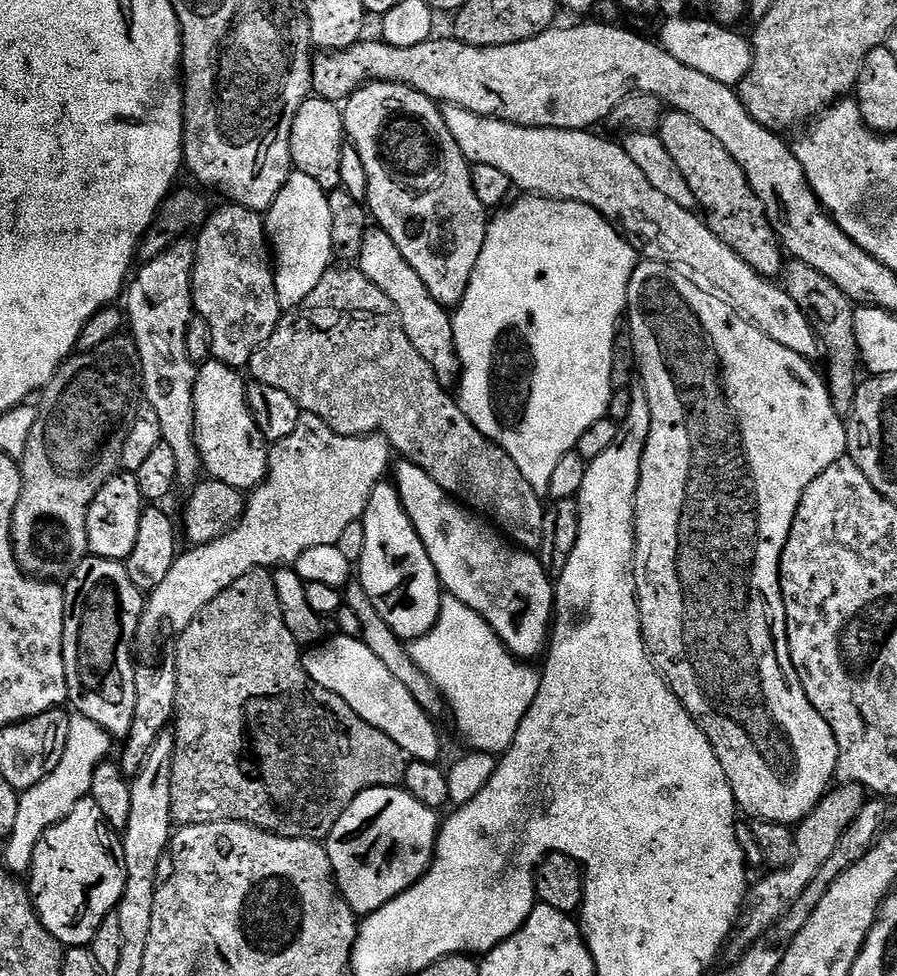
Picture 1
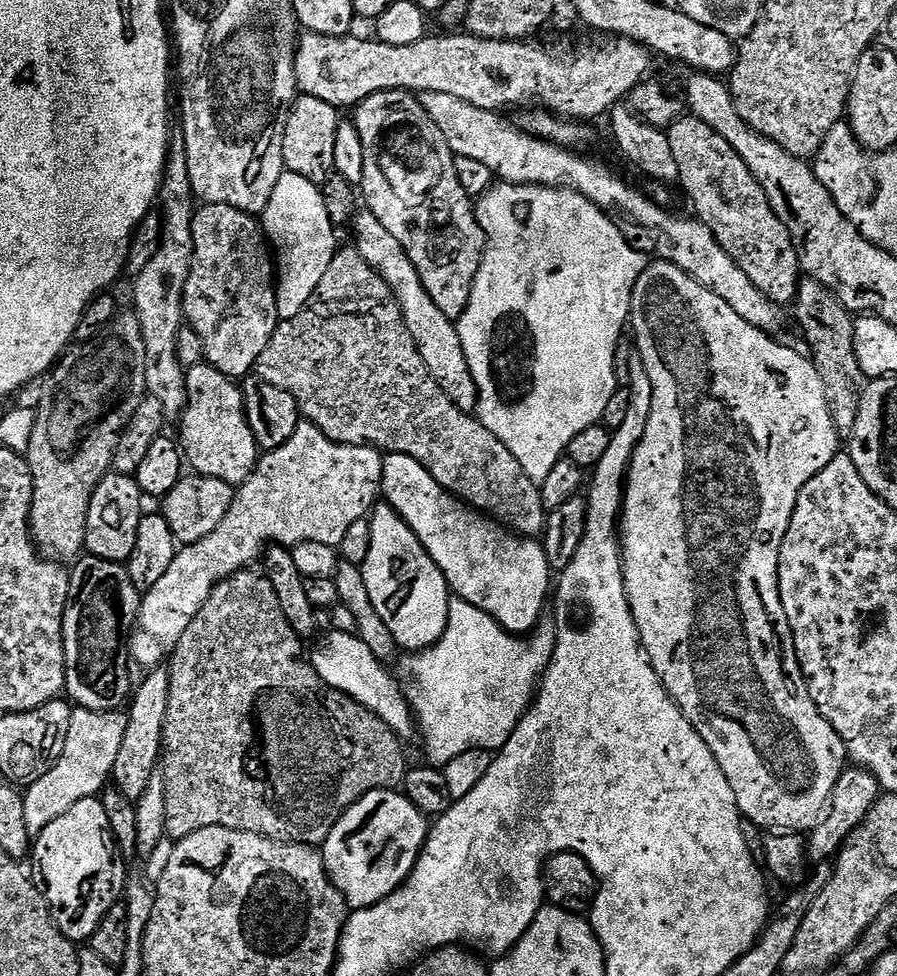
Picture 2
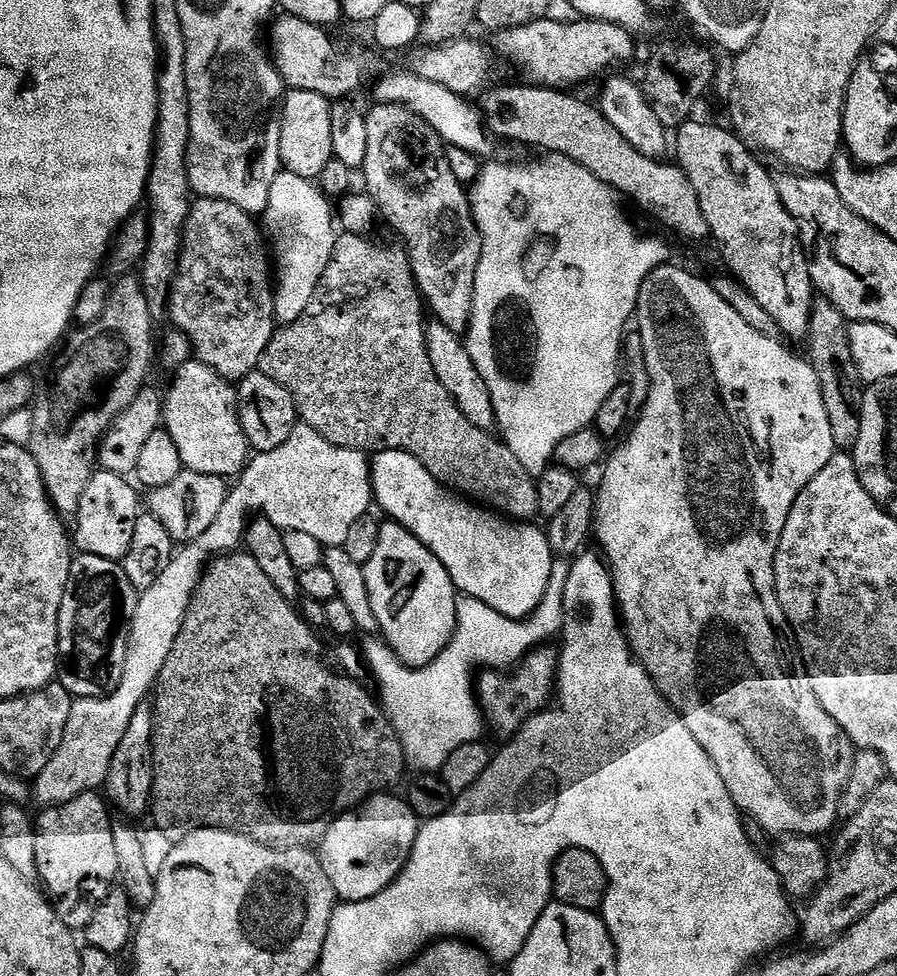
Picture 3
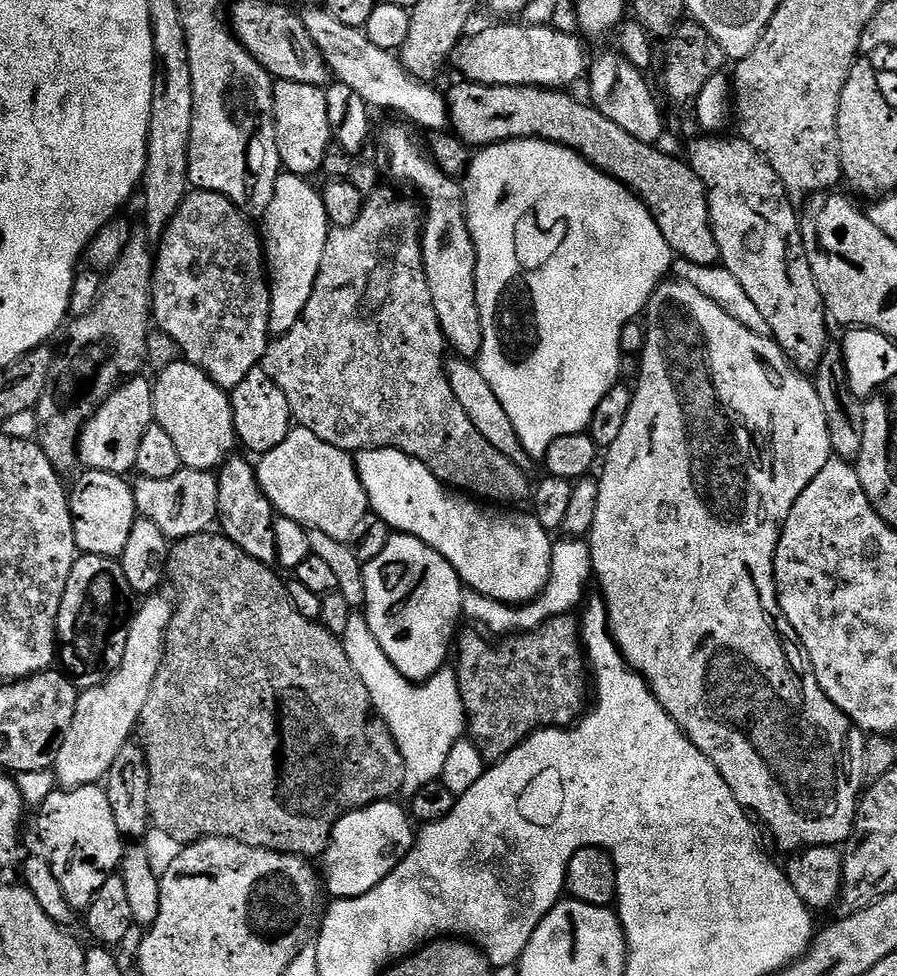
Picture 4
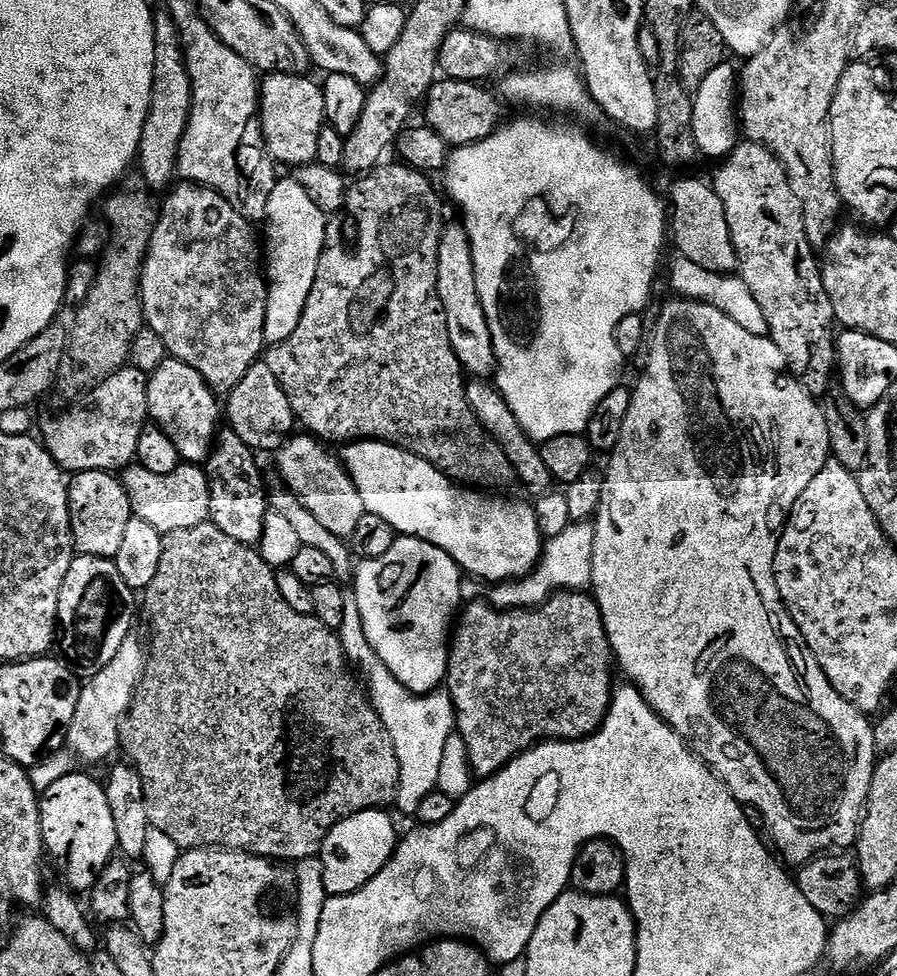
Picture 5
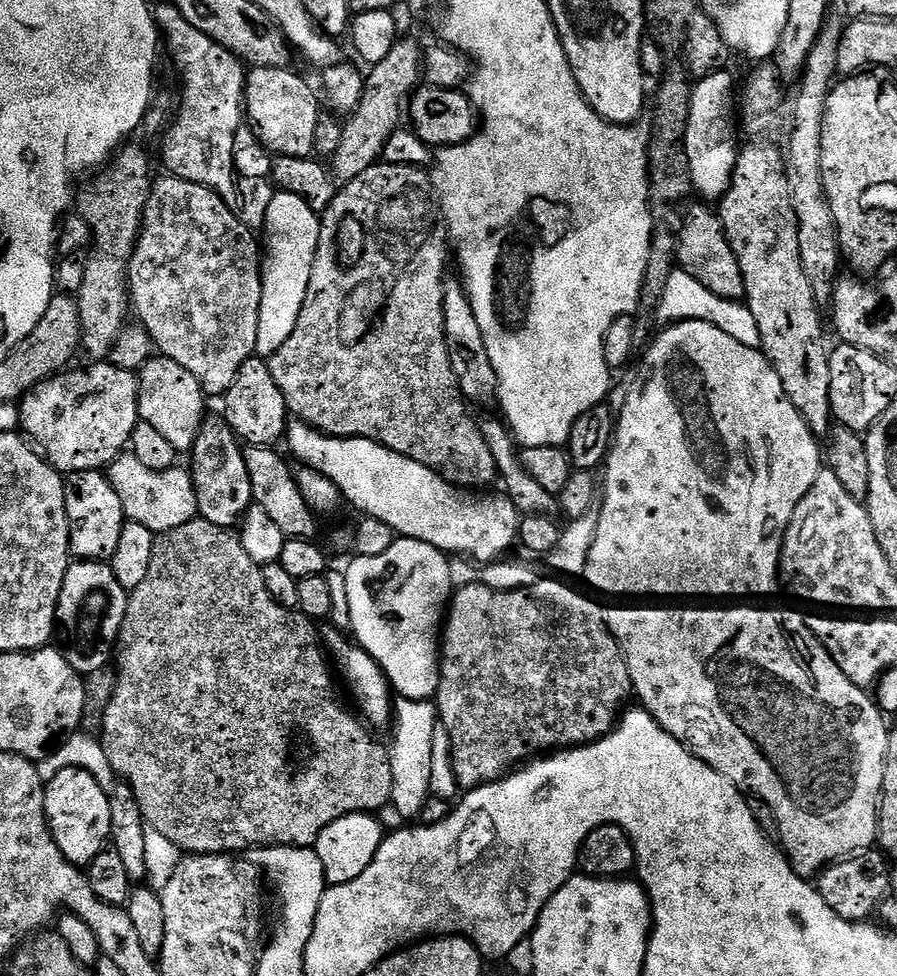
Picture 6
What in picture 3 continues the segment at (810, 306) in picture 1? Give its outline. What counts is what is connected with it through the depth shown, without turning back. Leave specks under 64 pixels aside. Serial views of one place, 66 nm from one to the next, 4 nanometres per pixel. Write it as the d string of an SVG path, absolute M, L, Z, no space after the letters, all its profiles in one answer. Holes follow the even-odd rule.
M816 298L812 301L810 326L806 341L806 359L811 364L822 390L822 402L826 406L826 418L830 418L830 434L834 434L837 449L851 450L856 447L858 434L862 431L860 402L862 381L858 366L854 366L854 350L850 350L849 322L828 300Z

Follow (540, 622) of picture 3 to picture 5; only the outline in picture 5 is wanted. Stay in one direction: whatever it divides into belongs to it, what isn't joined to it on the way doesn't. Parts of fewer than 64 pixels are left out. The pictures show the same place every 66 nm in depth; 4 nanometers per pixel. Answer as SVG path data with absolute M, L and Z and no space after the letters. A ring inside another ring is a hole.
M584 538L584 540L568 539L549 539L543 545L540 562L531 576L525 576L523 580L489 587L487 599L501 610L527 610L543 604L545 600L549 600L558 592L565 590L584 592L592 582L594 542L590 538ZM346 591L346 614L342 617L338 635L349 661L357 669L360 667L364 671L367 695L371 704L376 707L376 713L382 718L390 734L390 742L394 742L394 750L398 754L400 789L396 795L395 811L415 817L424 800L437 791L438 766L441 765L442 754L445 753L446 740L456 732L456 711L452 705L452 697L444 690L418 696L406 690L406 686L402 686L402 682L398 682L394 674L390 674L382 658L378 658L375 650L368 645L366 630L362 626L362 614L358 614L355 591Z

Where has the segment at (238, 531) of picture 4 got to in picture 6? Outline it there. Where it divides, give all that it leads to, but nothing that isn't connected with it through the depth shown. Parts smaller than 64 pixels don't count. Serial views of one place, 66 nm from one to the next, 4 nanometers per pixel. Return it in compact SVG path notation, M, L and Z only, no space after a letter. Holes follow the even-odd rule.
M205 415L198 430L198 438L192 447L190 459L192 459L190 465L192 485L198 498L199 519L214 522L214 526L219 528L235 529L247 516L254 501L250 470L246 470L242 441L224 415Z

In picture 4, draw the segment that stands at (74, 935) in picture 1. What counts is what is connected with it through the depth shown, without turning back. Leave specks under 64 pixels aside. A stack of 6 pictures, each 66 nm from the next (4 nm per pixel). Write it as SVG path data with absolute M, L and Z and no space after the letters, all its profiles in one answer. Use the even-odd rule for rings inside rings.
M100 784L54 790L40 803L35 816L36 836L44 847L42 854L48 859L50 870L54 870L54 878L58 878L62 894L66 894L66 902L77 910L87 909L94 894L102 890L106 878L119 869L126 847L110 811L107 791Z

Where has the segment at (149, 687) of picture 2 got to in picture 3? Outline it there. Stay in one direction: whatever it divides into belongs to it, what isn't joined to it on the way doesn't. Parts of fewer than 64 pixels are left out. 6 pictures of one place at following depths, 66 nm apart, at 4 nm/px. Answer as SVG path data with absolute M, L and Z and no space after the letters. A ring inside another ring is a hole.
M145 702L134 710L134 718L130 718L130 726L126 726L126 734L122 734L122 742L118 742L118 750L114 750L114 758L110 762L106 781L106 800L113 809L116 808L121 817L133 818L149 811L154 786L154 718L153 705Z

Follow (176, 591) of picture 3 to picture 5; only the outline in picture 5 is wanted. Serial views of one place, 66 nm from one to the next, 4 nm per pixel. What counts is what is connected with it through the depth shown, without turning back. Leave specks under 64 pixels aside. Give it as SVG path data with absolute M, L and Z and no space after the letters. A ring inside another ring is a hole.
M311 434L293 435L279 449L280 476L288 491L300 497L300 501L330 530L330 534L341 538L350 538L358 527L358 522L364 517L364 503L362 494L354 486L354 482L348 476L343 463L336 460L327 452L325 445L317 437ZM136 634L128 636L126 642L122 642L114 662L109 662L106 670L94 674L81 687L78 710L74 710L74 722L70 722L66 741L67 751L77 761L89 760L90 763L96 764L120 748L120 727L123 726L124 719L132 708L136 688L144 676L146 648L145 645L140 645L138 636Z

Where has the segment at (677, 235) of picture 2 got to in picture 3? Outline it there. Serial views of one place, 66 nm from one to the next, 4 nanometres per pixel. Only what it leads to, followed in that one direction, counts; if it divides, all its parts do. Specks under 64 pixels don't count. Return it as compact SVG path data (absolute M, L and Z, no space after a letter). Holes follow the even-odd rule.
M410 70L392 72L377 82L376 96L375 99L381 104L401 104L402 107L418 114L440 135L445 145L469 151L479 158L488 158L485 156L492 152L494 140L485 125L484 117L469 99L454 94L454 90L446 90L446 86L438 86L438 82L426 82L426 78Z

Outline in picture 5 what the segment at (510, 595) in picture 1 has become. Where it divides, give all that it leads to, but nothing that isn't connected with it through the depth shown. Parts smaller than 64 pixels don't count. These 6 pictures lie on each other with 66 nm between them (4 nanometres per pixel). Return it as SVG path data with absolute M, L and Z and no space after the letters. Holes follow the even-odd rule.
M365 438L347 445L342 455L344 469L354 482L358 494L362 494L364 511L378 514L378 518L390 522L400 536L417 536L420 540L438 546L465 573L477 576L480 580L489 580L495 586L505 582L523 580L531 576L540 562L542 537L535 518L535 510L531 503L519 504L516 500L499 500L499 495L485 494L468 486L461 486L442 474L430 462L410 454L406 450L396 448L392 444L383 444L380 440Z

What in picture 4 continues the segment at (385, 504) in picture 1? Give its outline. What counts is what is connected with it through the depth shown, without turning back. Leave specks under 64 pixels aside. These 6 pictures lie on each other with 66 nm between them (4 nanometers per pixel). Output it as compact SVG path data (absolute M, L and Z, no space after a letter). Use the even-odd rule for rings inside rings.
M393 534L393 536L386 542L386 550L382 550L382 554L378 554L378 558L374 558L369 562L369 564L364 565L364 581L366 582L366 598L364 599L364 607L362 609L363 615L368 618L368 629L372 631L374 634L374 638L378 638L378 646L382 646L382 650L386 654L386 658L390 658L390 662L394 662L394 666L398 669L398 671L405 676L407 680L414 680L417 682L423 682L430 679L431 676L435 672L440 671L441 668L445 667L449 663L450 660L450 652L448 656L448 647L453 647L454 641L457 639L458 631L456 632L456 627L459 626L460 620L462 621L462 617L464 616L464 598L466 595L465 589L462 587L460 582L460 575L456 573L454 570L454 566L450 566L450 562L446 562L446 558L442 558L442 554L438 554L433 548L430 546L426 546L422 541L420 541L417 536L406 536L403 534Z

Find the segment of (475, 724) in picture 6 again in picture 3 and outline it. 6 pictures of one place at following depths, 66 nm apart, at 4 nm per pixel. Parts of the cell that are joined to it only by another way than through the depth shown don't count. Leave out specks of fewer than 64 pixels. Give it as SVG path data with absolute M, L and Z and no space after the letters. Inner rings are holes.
M541 646L529 652L514 669L514 674L504 670L484 670L474 684L480 711L484 713L487 727L503 738L511 738L520 731L528 717L543 712L554 696L558 652L555 647Z

